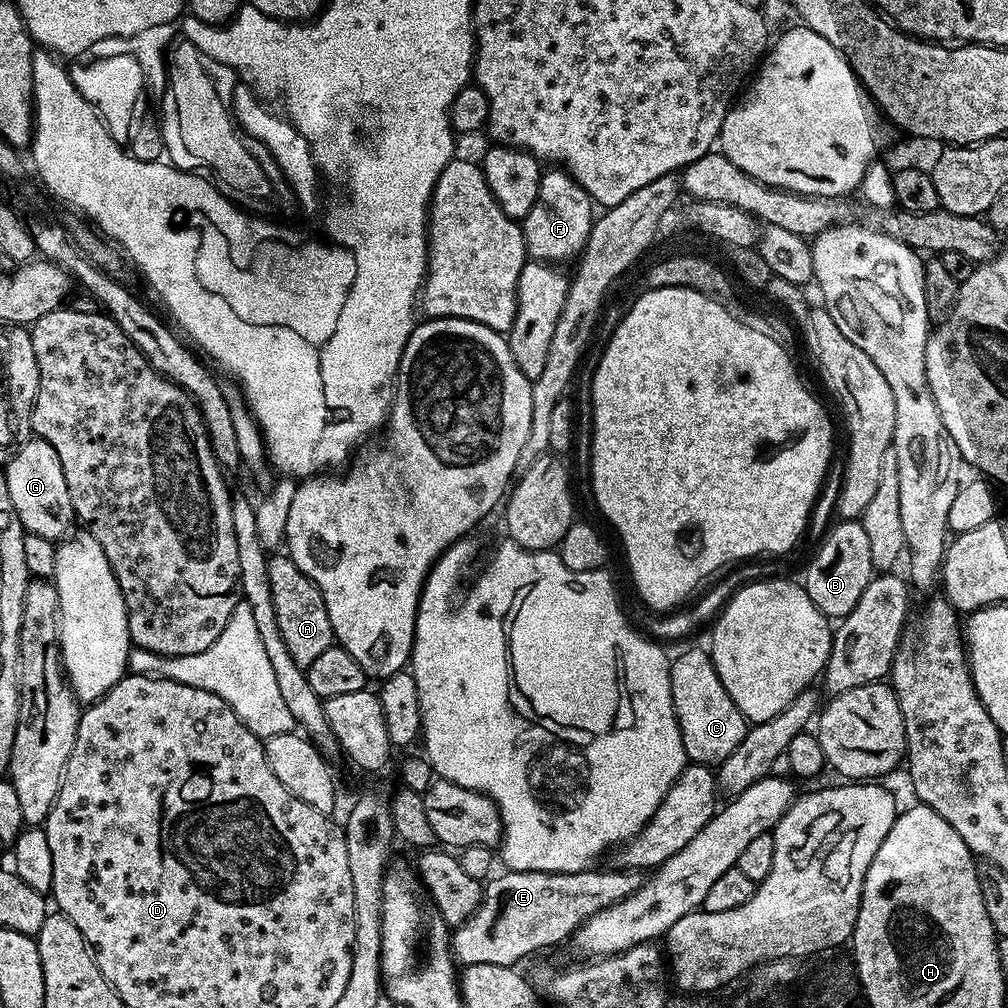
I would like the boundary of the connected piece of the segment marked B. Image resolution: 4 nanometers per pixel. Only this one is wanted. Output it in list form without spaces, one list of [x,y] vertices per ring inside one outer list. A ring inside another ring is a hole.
[[[840,520],[821,542],[816,557],[804,572],[802,583],[806,594],[810,594],[810,602],[818,606],[823,616],[843,618],[854,610],[854,606],[858,606],[858,598],[862,598],[862,590],[866,590],[873,575],[870,542],[863,523],[860,520]]]

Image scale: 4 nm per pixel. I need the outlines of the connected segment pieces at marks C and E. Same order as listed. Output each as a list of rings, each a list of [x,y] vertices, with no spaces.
[[[688,648],[671,661],[670,694],[684,753],[691,763],[718,766],[738,750],[738,742],[746,738],[750,722],[734,706],[734,698],[726,694],[726,686],[722,686],[722,678],[718,678],[718,670],[705,649],[703,652],[700,648]]]
[[[636,870],[612,872],[510,872],[501,871],[483,885],[480,904],[465,924],[451,933],[452,955],[460,966],[490,962],[494,966],[510,968],[519,965],[523,956],[532,956],[543,948],[552,948],[569,939],[594,914],[622,902],[640,889],[642,876]]]

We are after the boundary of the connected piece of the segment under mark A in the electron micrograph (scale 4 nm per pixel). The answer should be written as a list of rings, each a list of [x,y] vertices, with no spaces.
[[[287,554],[273,555],[269,559],[268,574],[270,576],[270,590],[274,598],[274,614],[278,616],[278,630],[282,634],[282,642],[286,642],[286,650],[290,652],[290,658],[300,668],[307,670],[310,662],[315,662],[318,654],[322,654],[322,650],[331,648],[334,644],[330,614],[326,614],[326,602],[322,598],[318,586],[314,586],[314,582],[310,578],[306,578],[306,574],[302,574],[302,570],[298,570],[292,557]]]

